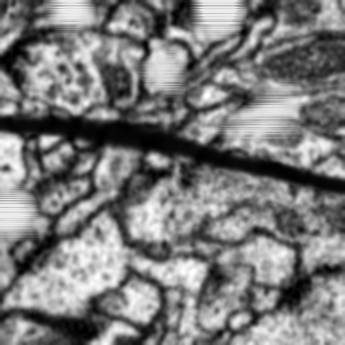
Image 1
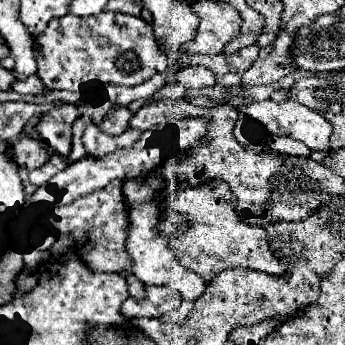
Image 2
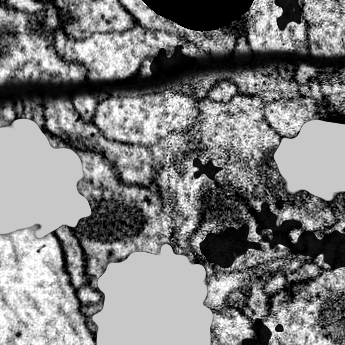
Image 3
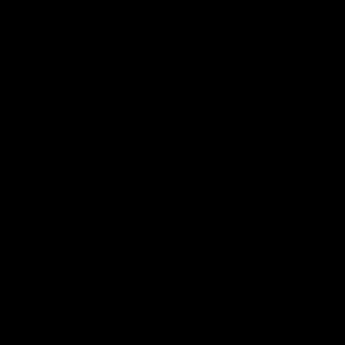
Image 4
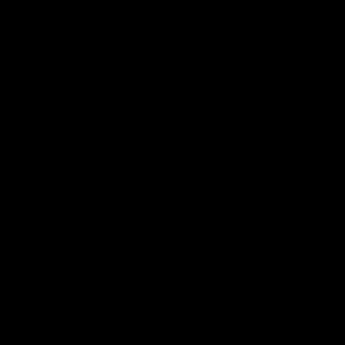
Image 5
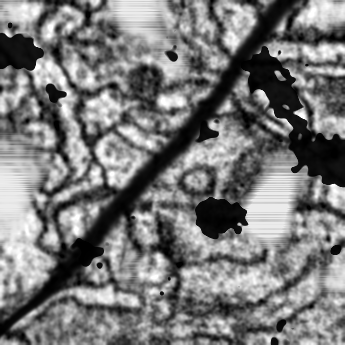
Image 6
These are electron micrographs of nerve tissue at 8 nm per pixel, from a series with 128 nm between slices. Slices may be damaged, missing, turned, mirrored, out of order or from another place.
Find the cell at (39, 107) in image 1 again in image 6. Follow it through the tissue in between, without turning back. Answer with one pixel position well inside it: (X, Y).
(31, 110)

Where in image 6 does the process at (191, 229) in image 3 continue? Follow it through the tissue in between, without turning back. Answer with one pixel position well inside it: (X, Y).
(255, 174)

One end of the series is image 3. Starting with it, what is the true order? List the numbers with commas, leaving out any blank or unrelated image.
3, 6, 2, 1

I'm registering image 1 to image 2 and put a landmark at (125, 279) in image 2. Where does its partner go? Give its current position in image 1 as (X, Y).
(126, 272)

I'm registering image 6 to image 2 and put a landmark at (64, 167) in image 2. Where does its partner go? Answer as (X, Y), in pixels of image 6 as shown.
(83, 184)

